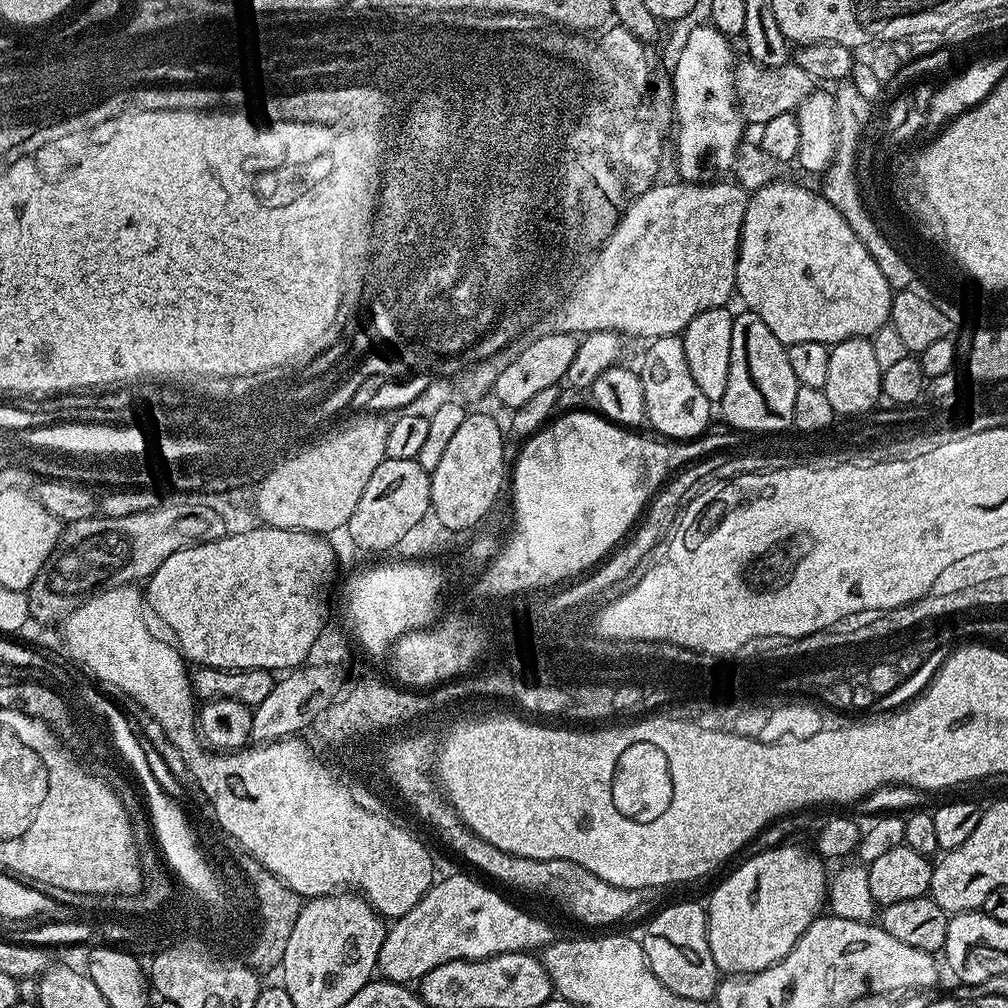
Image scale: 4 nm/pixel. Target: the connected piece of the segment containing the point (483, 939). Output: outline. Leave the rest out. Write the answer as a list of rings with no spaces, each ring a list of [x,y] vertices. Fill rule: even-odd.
[[[448,876],[445,880],[437,879],[432,889],[410,910],[410,914],[395,917],[382,942],[376,967],[379,975],[395,984],[411,985],[419,982],[434,966],[442,966],[455,960],[488,960],[503,952],[526,952],[543,949],[545,944],[552,943],[554,933],[544,920],[531,916],[524,908],[511,904],[504,896],[499,896],[492,888],[471,880],[468,876]]]

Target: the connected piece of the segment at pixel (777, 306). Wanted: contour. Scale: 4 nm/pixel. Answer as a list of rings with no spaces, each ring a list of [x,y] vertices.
[[[776,178],[771,183],[762,185],[760,189],[749,195],[740,231],[740,253],[736,256],[736,292],[744,299],[743,307],[749,312],[758,314],[758,318],[762,318],[762,322],[766,322],[766,326],[770,326],[774,338],[778,338],[778,342],[782,342],[786,346],[794,342],[822,342],[831,346],[848,340],[852,336],[871,338],[878,329],[885,327],[886,317],[890,312],[890,304],[886,296],[884,300],[886,285],[882,272],[870,256],[870,251],[862,246],[858,235],[850,230],[846,218],[842,218],[838,210],[819,191],[811,192],[810,189],[803,188],[800,184],[791,184],[790,181],[782,180],[782,178]]]

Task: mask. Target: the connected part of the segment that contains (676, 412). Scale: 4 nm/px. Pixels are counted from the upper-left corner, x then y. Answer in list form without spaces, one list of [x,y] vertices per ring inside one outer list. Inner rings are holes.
[[[659,336],[651,341],[644,352],[644,361],[638,364],[640,381],[642,382],[642,394],[646,398],[646,420],[652,423],[653,433],[667,438],[672,442],[692,442],[696,437],[703,436],[709,431],[708,423],[714,416],[714,404],[698,390],[698,385],[694,383],[694,377],[690,374],[690,366],[686,366],[686,356],[682,350],[680,336]]]

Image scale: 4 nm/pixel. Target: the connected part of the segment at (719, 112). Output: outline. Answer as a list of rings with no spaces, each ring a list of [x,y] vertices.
[[[704,23],[694,27],[688,34],[686,42],[676,55],[675,62],[680,66],[680,76],[672,78],[672,107],[684,106],[684,86],[692,86],[692,96],[686,100],[692,104],[692,116],[682,120],[680,116],[673,116],[670,132],[671,143],[677,140],[690,140],[682,142],[684,146],[672,146],[672,152],[678,164],[679,179],[694,183],[694,176],[702,174],[704,162],[708,160],[712,172],[716,177],[729,171],[734,165],[734,158],[743,141],[742,128],[744,121],[738,111],[735,101],[735,66],[734,52],[729,37],[713,27],[711,23]]]

